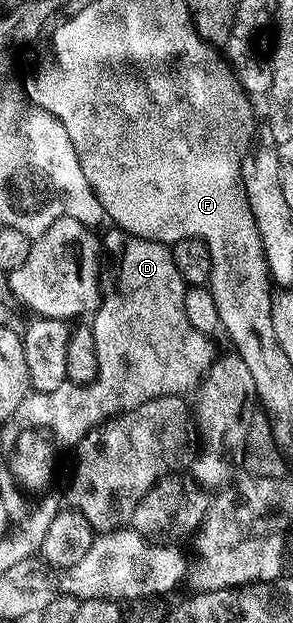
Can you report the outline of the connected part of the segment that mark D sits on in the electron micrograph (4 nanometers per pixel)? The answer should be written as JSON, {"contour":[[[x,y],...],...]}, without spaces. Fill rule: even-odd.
{"contour":[[[112,230],[103,236],[103,248],[106,253],[113,252],[113,261],[108,261],[107,275],[103,280],[103,287],[101,289],[101,299],[92,313],[93,324],[91,323],[91,331],[93,333],[93,349],[97,355],[97,377],[87,385],[64,383],[60,384],[55,390],[50,392],[34,392],[30,391],[25,398],[25,408],[41,408],[41,404],[45,404],[45,416],[41,416],[41,424],[45,424],[45,432],[37,432],[37,436],[41,440],[45,440],[47,446],[55,446],[55,450],[59,454],[55,456],[64,457],[66,454],[72,453],[74,449],[80,445],[81,441],[94,431],[98,426],[105,423],[107,420],[113,419],[115,416],[121,415],[122,412],[130,412],[132,408],[143,406],[152,400],[160,400],[162,398],[173,398],[178,394],[176,392],[185,392],[188,390],[196,389],[199,380],[198,378],[204,377],[205,373],[213,367],[215,363],[215,355],[213,356],[213,344],[209,341],[210,337],[206,333],[192,328],[188,322],[180,322],[177,324],[177,316],[184,313],[185,310],[185,293],[187,285],[185,280],[175,270],[175,262],[173,261],[173,253],[166,245],[160,244],[157,240],[138,240],[130,238],[126,233],[120,230]]]}

